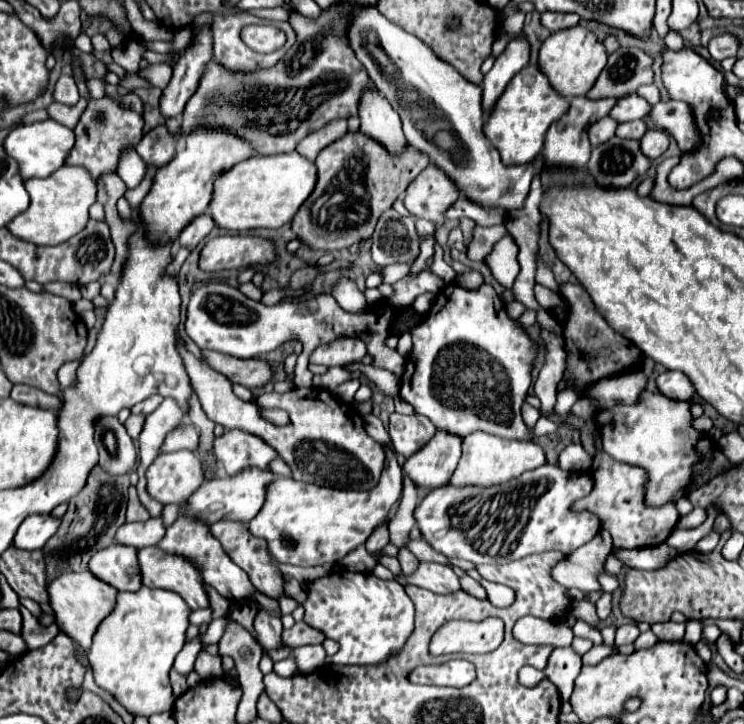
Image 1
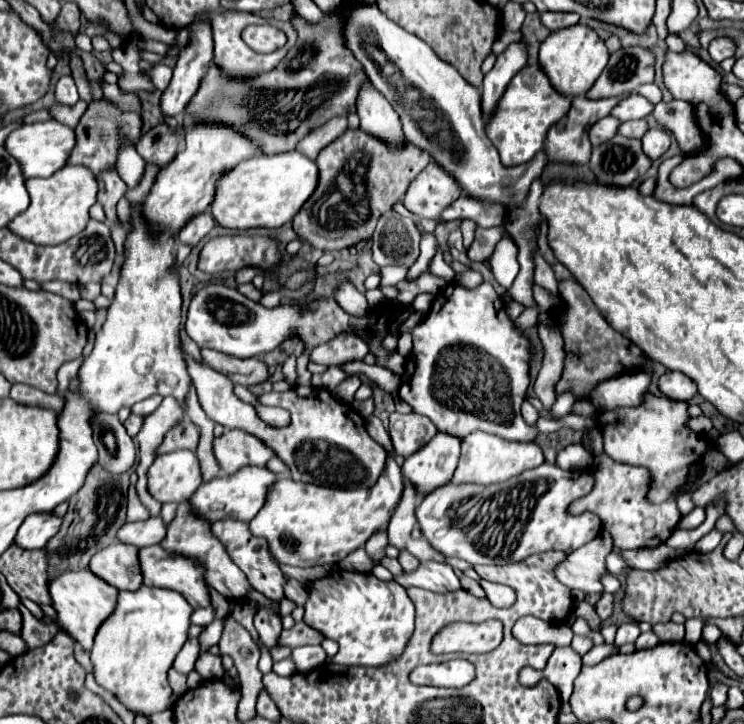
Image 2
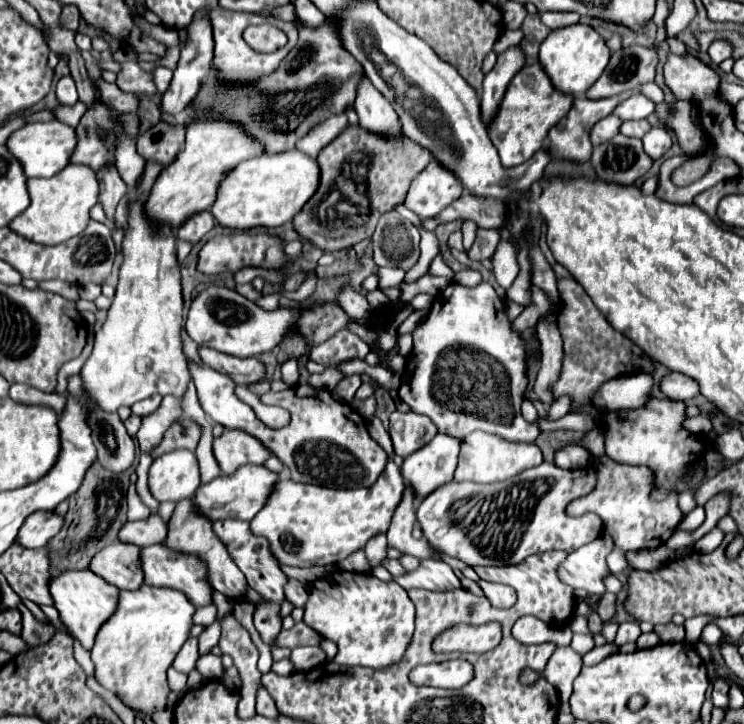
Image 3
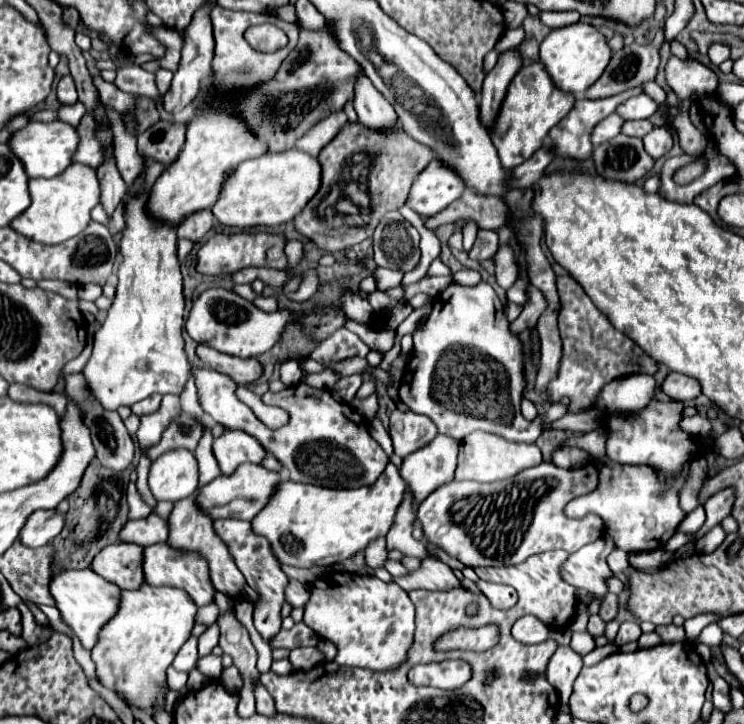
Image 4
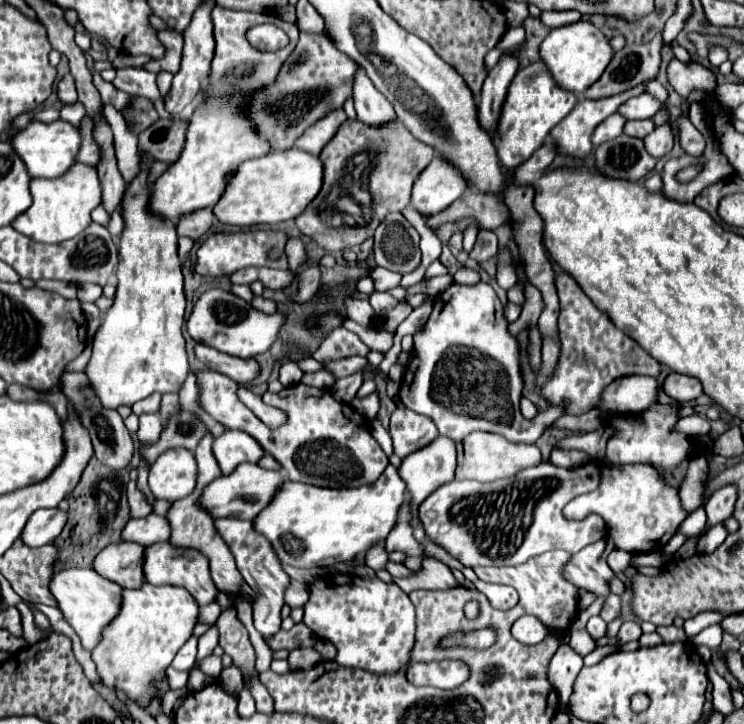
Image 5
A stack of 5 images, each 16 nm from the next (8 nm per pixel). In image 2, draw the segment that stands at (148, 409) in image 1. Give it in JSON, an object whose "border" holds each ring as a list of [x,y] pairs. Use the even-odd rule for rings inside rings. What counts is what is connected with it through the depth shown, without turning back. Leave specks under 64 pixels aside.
{"border":[[[154,394],[154,396],[150,396],[150,398],[142,400],[142,402],[136,402],[136,404],[132,406],[132,412],[134,412],[134,414],[140,414],[140,416],[148,416],[148,414],[152,414],[152,412],[160,406],[160,402],[162,402],[162,396]]]}

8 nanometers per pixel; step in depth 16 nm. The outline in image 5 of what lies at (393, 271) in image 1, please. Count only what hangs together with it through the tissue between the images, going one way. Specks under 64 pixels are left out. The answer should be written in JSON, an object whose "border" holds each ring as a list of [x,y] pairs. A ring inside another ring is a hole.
{"border":[[[380,266],[372,268],[368,276],[374,280],[374,290],[376,290],[376,292],[388,292],[388,290],[392,290],[394,286],[398,286],[398,282],[400,282],[400,278],[402,278],[400,274],[388,272],[388,270],[380,268]]]}

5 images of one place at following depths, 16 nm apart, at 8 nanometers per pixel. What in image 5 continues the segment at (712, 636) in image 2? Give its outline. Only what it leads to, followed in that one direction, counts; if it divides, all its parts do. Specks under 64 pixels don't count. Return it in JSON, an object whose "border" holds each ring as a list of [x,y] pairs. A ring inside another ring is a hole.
{"border":[[[710,626],[710,628],[704,628],[700,634],[688,638],[694,646],[706,646],[710,650],[716,650],[722,642],[722,628],[720,626]]]}

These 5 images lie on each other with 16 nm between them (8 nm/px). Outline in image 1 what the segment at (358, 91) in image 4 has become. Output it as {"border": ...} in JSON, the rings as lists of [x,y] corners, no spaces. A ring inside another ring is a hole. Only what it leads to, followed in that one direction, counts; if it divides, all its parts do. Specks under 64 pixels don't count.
{"border":[[[366,88],[360,96],[360,130],[370,138],[384,144],[390,152],[400,154],[406,150],[406,138],[402,132],[402,122],[398,112],[384,100],[374,88]]]}

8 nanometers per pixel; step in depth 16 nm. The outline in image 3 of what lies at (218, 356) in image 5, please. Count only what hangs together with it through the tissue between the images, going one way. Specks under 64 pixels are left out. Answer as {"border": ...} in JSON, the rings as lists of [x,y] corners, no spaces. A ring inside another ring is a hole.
{"border":[[[200,346],[198,348],[198,354],[200,354],[200,360],[214,368],[216,372],[222,372],[222,374],[228,374],[236,384],[254,384],[258,382],[262,376],[264,376],[264,364],[258,360],[258,358],[236,358],[236,356],[228,356],[228,354],[222,354],[218,350],[212,350],[212,348],[204,348]]]}

